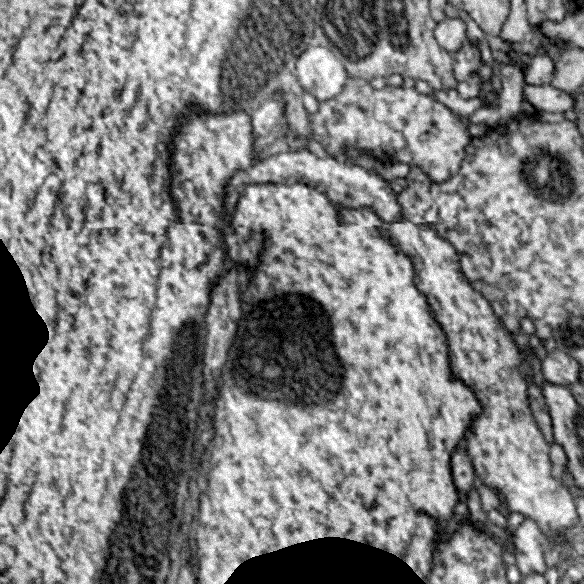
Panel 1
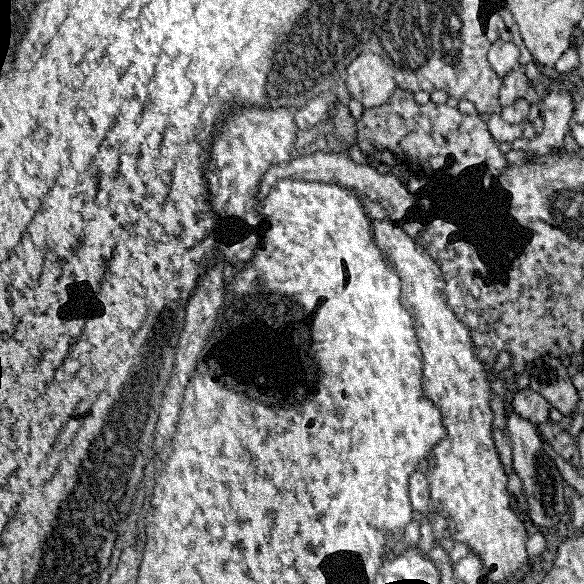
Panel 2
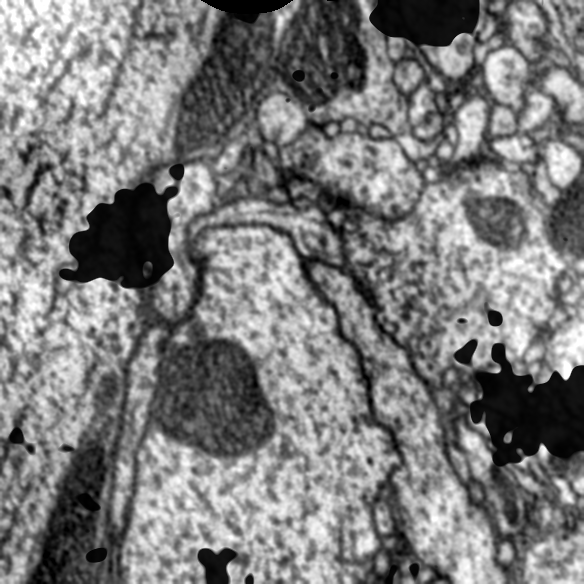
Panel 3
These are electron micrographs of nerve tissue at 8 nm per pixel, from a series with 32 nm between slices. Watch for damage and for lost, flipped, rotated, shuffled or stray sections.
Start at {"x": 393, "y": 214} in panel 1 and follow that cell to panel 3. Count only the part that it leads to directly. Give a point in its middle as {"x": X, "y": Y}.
{"x": 255, "y": 210}

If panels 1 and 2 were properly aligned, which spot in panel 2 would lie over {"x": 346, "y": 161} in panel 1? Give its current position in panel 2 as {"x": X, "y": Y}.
{"x": 381, "y": 169}

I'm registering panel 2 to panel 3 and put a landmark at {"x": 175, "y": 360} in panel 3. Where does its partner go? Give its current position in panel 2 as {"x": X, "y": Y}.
{"x": 235, "y": 307}

